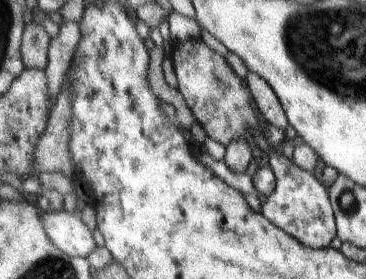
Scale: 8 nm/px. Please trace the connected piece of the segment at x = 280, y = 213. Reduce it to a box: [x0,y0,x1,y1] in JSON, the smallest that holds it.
[262,145,337,248]

